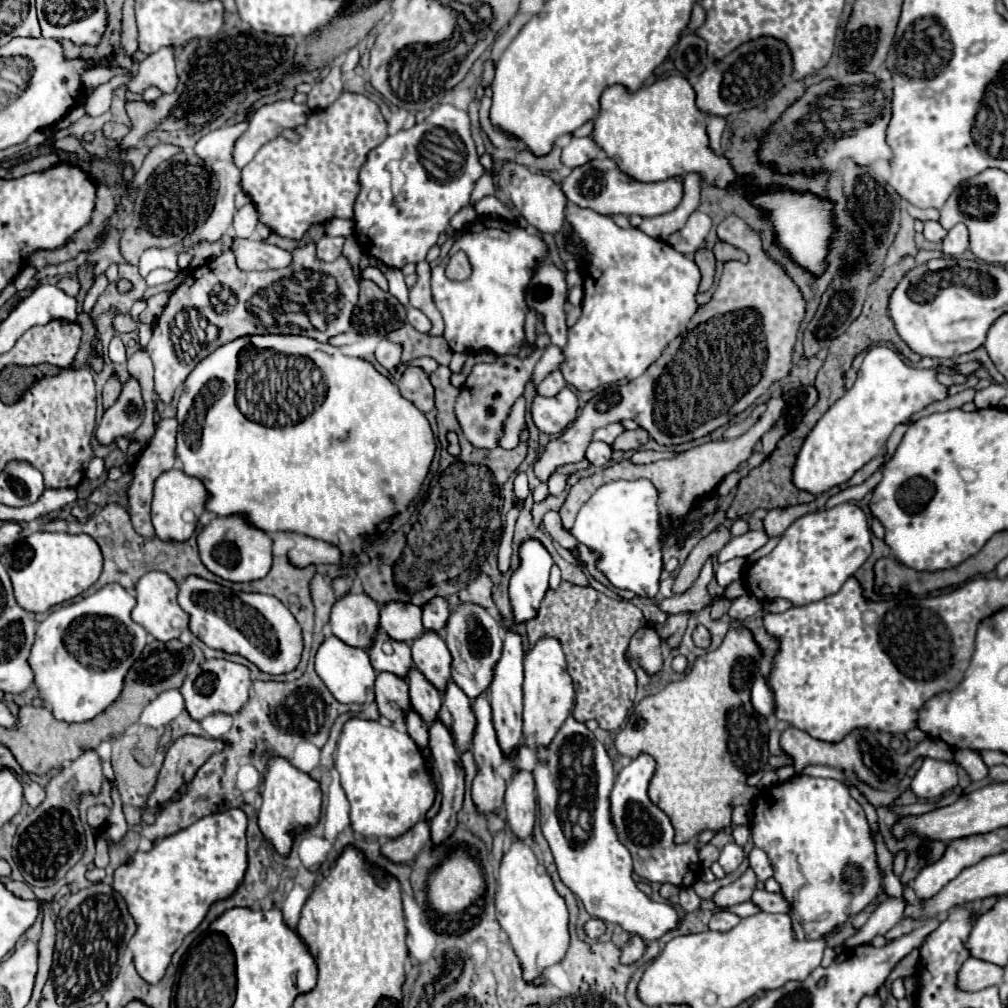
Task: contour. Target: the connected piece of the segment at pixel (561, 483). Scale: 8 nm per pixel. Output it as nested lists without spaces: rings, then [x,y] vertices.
[[[553,474],[549,478],[549,496],[561,496],[565,492],[565,486],[567,486],[567,478],[565,476],[559,476],[559,474]]]

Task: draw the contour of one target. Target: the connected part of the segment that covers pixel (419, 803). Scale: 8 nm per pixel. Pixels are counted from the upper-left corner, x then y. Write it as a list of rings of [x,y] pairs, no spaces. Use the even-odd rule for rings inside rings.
[[[351,718],[341,732],[337,752],[335,752],[335,768],[341,776],[341,786],[345,790],[345,796],[351,806],[351,828],[365,836],[365,838],[393,838],[401,836],[401,832],[407,832],[417,824],[417,820],[423,820],[427,810],[433,806],[435,800],[435,782],[431,774],[425,770],[423,756],[417,748],[417,744],[409,738],[407,732],[399,732],[397,728],[381,722],[369,722]]]

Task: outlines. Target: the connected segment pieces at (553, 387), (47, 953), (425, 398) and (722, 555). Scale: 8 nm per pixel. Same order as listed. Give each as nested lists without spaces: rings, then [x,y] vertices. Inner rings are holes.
[[[555,370],[553,374],[549,374],[549,376],[537,386],[537,392],[539,392],[541,396],[557,396],[557,392],[561,392],[561,388],[565,388],[565,386],[567,386],[567,384],[565,384],[561,372]]]
[[[51,904],[45,906],[45,918],[43,918],[43,934],[39,938],[39,972],[35,978],[35,990],[33,990],[33,998],[31,1002],[33,1004],[39,1004],[41,1000],[41,990],[49,979],[51,974],[51,968],[53,965],[53,944],[55,944],[55,934],[57,934],[57,928],[55,928],[55,910]]]
[[[407,368],[397,386],[401,394],[411,400],[421,412],[429,412],[433,408],[433,386],[423,370]]]
[[[749,530],[743,536],[731,538],[731,542],[725,544],[725,548],[721,548],[721,552],[717,552],[715,562],[717,564],[725,564],[725,562],[729,562],[733,558],[745,558],[745,556],[753,554],[757,548],[761,548],[767,540],[769,538],[767,538],[765,532],[753,532],[753,530]]]

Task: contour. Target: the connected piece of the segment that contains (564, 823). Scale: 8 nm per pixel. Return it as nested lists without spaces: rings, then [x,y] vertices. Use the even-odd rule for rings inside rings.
[[[567,718],[563,728],[557,732],[549,748],[539,748],[537,766],[535,766],[535,782],[537,782],[537,798],[539,798],[539,822],[545,840],[555,856],[559,876],[563,884],[583,902],[585,910],[603,920],[623,926],[629,932],[637,932],[643,940],[661,938],[667,930],[679,926],[679,916],[673,906],[659,904],[649,900],[633,882],[631,854],[617,840],[611,818],[609,818],[609,792],[615,782],[613,764],[605,752],[605,746],[593,736],[593,732],[585,726]]]

